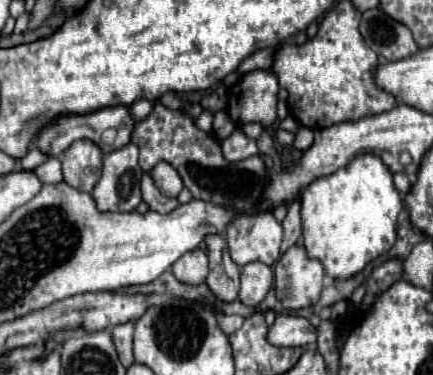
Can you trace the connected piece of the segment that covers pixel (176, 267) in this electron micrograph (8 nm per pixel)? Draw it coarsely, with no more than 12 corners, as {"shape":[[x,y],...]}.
{"shape":[[193,249],[175,261],[179,281],[199,285],[209,273],[207,253]]}

